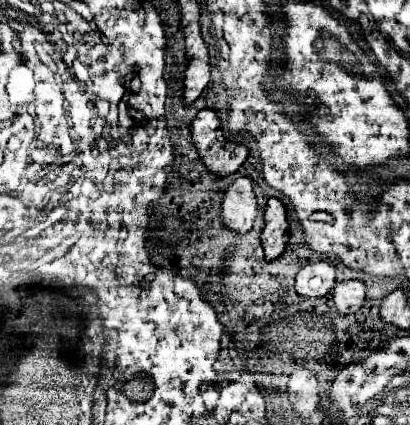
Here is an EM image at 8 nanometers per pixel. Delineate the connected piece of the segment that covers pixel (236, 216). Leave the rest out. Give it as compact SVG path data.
M236 178L230 188L224 192L224 200L220 204L220 222L228 230L236 234L246 234L254 218L258 214L256 208L256 196L252 190L252 178Z

